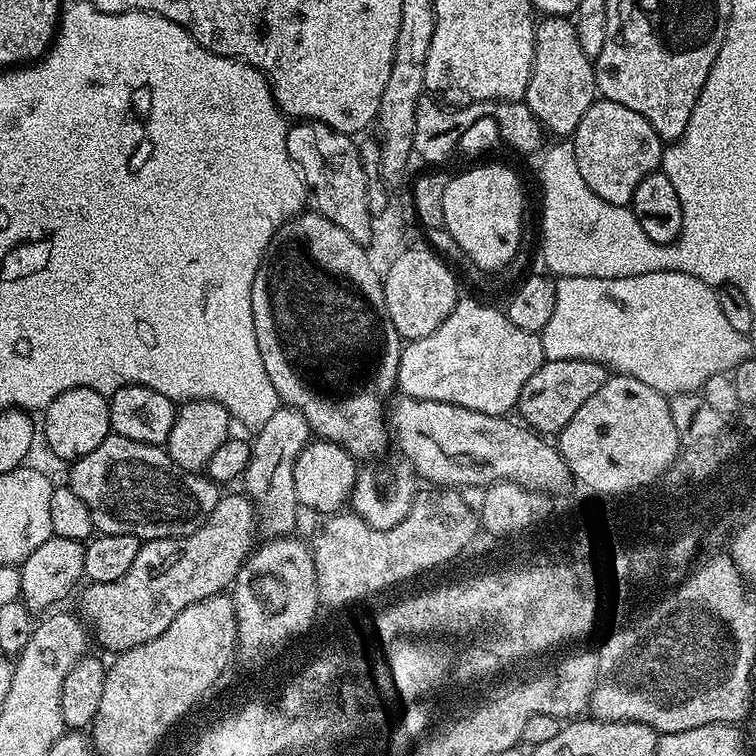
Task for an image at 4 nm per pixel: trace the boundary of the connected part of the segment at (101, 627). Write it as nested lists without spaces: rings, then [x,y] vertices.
[[[221,495],[218,506],[208,516],[207,524],[185,536],[171,536],[161,540],[145,540],[138,550],[138,558],[130,565],[130,570],[118,578],[118,582],[89,583],[84,593],[81,591],[79,615],[83,623],[90,629],[91,635],[112,654],[130,650],[134,646],[142,646],[142,642],[150,642],[186,610],[186,606],[194,606],[194,602],[202,602],[202,598],[221,595],[233,583],[238,570],[249,559],[253,551],[252,535],[258,532],[256,506],[247,495]]]

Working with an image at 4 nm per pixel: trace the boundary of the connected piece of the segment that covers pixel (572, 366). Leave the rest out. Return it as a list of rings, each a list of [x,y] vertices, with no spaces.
[[[545,360],[544,365],[531,376],[530,382],[526,382],[526,386],[522,386],[518,412],[524,415],[522,417],[523,423],[540,434],[548,434],[544,432],[558,434],[566,426],[566,422],[570,422],[570,418],[574,418],[574,414],[578,414],[579,408],[590,399],[590,394],[596,393],[608,381],[609,375],[609,369],[598,362],[590,362],[589,360]]]

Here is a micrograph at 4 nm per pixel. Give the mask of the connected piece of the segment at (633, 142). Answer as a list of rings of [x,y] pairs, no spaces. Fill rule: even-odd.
[[[603,98],[595,100],[590,110],[582,114],[582,122],[578,122],[570,139],[586,186],[590,186],[600,200],[614,206],[631,205],[638,182],[642,182],[646,174],[657,171],[664,158],[665,145],[642,114],[634,114],[634,110]]]

